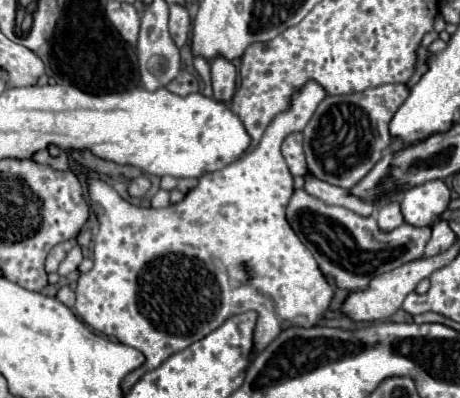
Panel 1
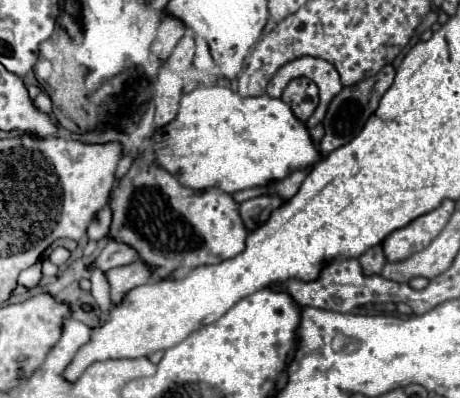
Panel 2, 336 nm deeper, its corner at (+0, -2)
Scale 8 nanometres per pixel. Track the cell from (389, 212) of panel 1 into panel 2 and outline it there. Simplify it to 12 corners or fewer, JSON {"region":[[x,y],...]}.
{"region":[[383,243],[361,255],[363,271],[381,273],[387,263]]}

